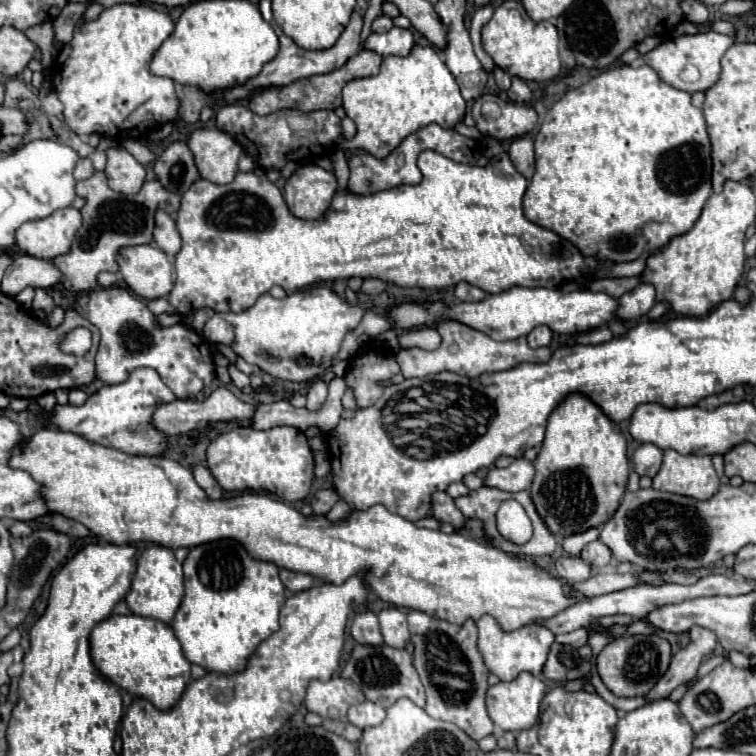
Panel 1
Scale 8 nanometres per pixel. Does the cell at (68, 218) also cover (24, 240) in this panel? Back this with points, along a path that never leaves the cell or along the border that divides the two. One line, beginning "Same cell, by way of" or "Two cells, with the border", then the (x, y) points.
Same cell, by way of (41, 246)

